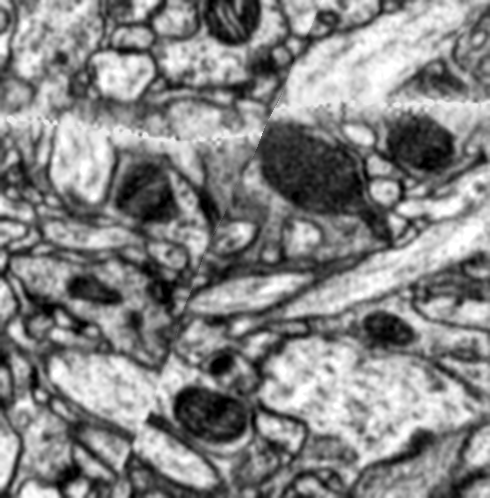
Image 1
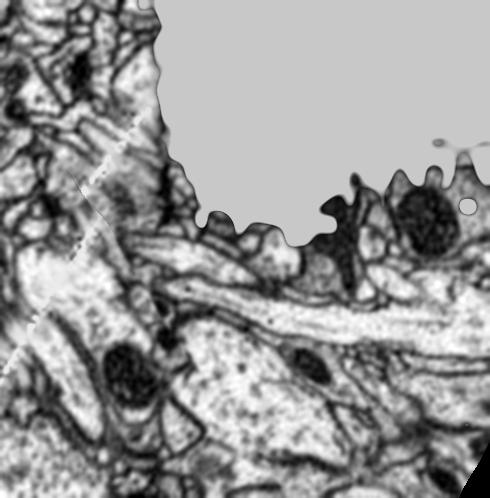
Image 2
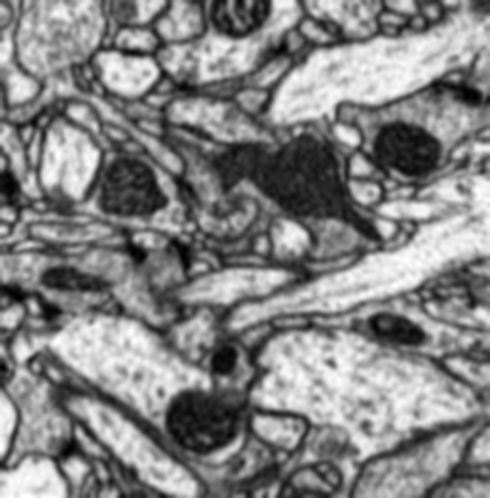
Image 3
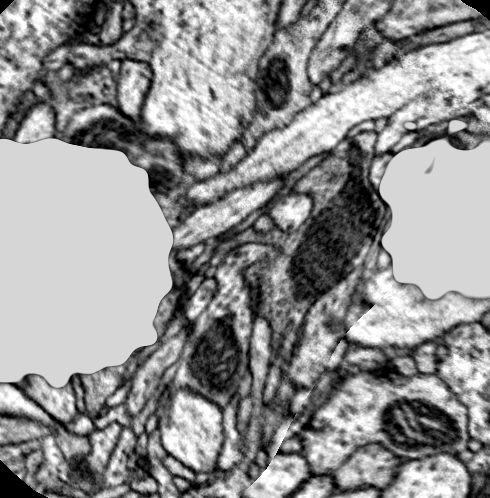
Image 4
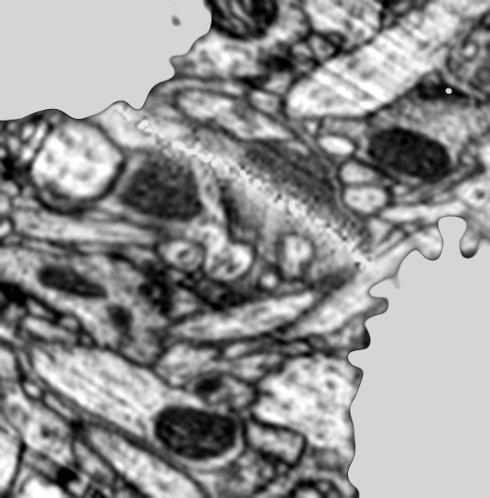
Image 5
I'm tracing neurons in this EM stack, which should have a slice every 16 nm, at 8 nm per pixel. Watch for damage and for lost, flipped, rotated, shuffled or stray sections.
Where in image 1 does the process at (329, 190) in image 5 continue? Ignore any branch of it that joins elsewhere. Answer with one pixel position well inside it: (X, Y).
(266, 175)

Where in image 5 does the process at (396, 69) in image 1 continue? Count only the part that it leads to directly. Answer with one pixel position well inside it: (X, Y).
(348, 85)

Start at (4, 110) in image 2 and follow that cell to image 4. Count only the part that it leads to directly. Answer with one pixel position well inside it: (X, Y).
(87, 474)

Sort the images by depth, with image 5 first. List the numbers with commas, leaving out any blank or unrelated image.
5, 1, 4, 3, 2

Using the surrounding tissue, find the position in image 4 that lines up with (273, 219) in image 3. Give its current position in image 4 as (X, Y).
(288, 232)

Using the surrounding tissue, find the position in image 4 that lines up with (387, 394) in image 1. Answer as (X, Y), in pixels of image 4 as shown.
(223, 31)

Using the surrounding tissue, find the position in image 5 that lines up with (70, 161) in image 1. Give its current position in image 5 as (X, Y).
(58, 157)

